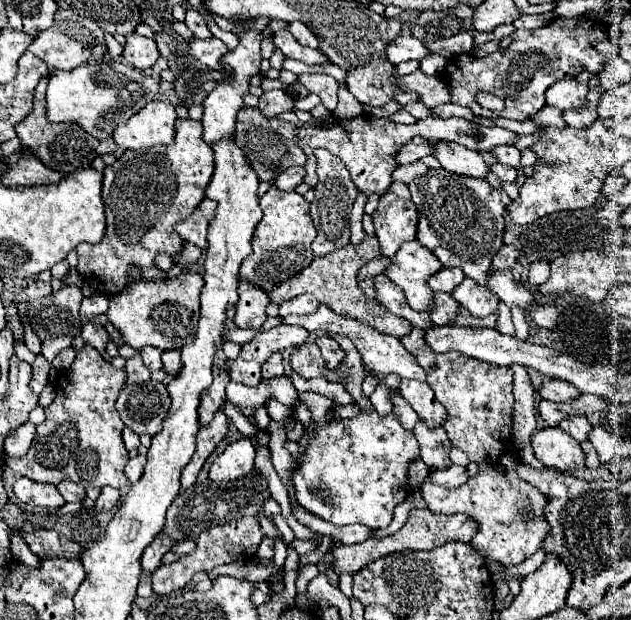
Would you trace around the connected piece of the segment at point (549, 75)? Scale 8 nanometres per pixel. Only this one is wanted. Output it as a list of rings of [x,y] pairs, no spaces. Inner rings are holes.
[[[576,16],[576,18],[556,18],[552,20],[548,26],[542,26],[542,28],[536,28],[536,30],[516,30],[512,34],[512,44],[504,50],[496,50],[494,54],[488,54],[484,58],[472,58],[472,54],[460,54],[460,56],[454,56],[446,62],[444,70],[440,72],[440,78],[446,82],[448,86],[448,92],[450,92],[450,102],[452,104],[460,104],[460,106],[466,106],[470,108],[474,114],[478,116],[486,116],[486,118],[496,118],[496,112],[490,112],[490,110],[484,110],[480,108],[476,102],[474,102],[474,94],[484,90],[484,92],[494,92],[498,96],[504,98],[506,102],[506,108],[504,108],[504,114],[502,118],[512,118],[512,120],[528,120],[530,116],[534,116],[542,106],[546,106],[546,90],[558,82],[558,80],[564,80],[564,78],[574,78],[578,72],[582,72],[584,68],[588,68],[592,74],[598,74],[598,70],[602,70],[602,66],[606,64],[606,56],[604,54],[598,54],[596,52],[596,42],[598,40],[604,40],[606,38],[606,32],[608,28],[602,26],[594,20],[588,20],[584,22],[584,16]]]

